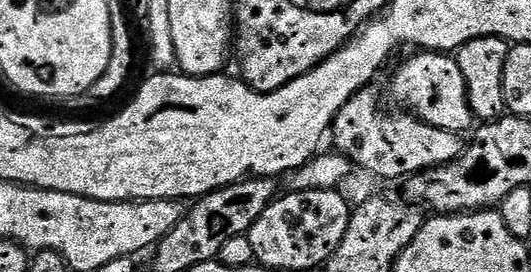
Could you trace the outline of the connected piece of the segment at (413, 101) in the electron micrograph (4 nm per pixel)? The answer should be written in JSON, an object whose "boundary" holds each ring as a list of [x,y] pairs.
{"boundary":[[[415,52],[415,55],[391,78],[391,94],[416,118],[454,134],[472,129],[473,115],[465,76],[461,76],[458,61],[447,52]]]}

